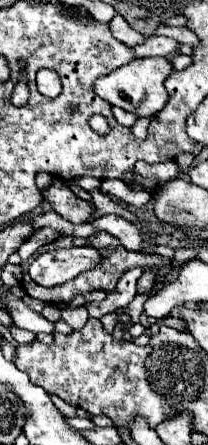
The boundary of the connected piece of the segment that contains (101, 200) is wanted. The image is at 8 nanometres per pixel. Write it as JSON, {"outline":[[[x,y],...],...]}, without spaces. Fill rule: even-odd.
{"outline":[[[90,190],[90,196],[92,196],[90,202],[94,204],[94,216],[96,218],[106,216],[106,214],[118,214],[118,216],[126,218],[128,222],[136,222],[136,218],[128,210],[124,210],[118,202],[114,202],[108,196],[104,196],[100,190]]]}

